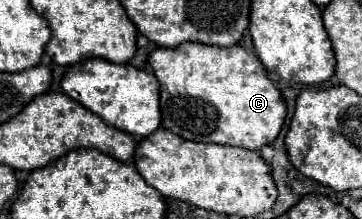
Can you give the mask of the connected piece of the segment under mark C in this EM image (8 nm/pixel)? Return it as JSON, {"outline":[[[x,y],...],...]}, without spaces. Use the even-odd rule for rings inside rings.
{"outline":[[[184,42],[176,48],[158,48],[148,58],[154,74],[160,82],[160,110],[162,124],[170,132],[178,134],[184,140],[194,142],[214,142],[242,146],[248,150],[260,150],[266,144],[272,144],[282,130],[286,118],[286,102],[274,82],[268,78],[266,68],[256,54],[244,50],[242,46],[218,48],[198,42]]]}

